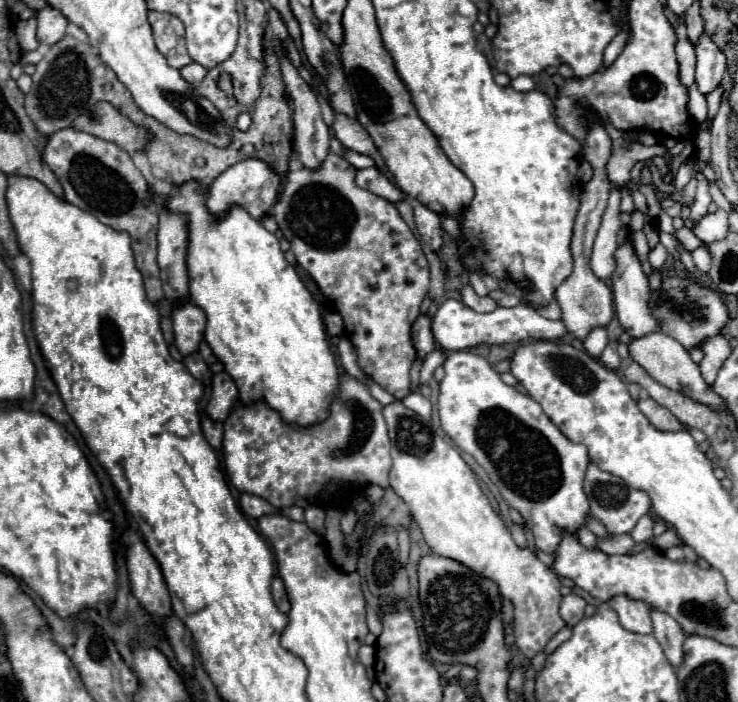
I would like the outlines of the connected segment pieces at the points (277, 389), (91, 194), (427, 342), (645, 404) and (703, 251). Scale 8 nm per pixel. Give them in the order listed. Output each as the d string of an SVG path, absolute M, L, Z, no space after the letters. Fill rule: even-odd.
M186 182L184 186L180 186L180 192L178 196L168 196L166 198L168 202L168 210L172 212L184 212L188 216L188 226L190 226L190 248L188 248L188 274L190 274L190 300L200 306L206 316L208 316L208 324L206 324L206 332L204 332L204 338L206 342L210 344L212 352L216 354L216 358L224 364L226 372L236 378L236 386L238 386L238 392L240 392L240 402L244 406L252 406L256 402L266 402L272 410L276 410L282 418L282 422L286 422L288 426L298 426L298 428L304 428L304 426L312 426L312 424L320 424L328 418L330 414L330 406L332 402L338 398L338 388L340 388L340 368L336 364L336 358L330 350L330 344L326 340L326 330L324 330L324 322L322 322L322 316L320 316L320 310L318 310L318 304L316 300L312 298L312 294L306 290L306 286L302 284L300 276L296 274L294 266L290 266L284 258L284 252L280 248L280 242L278 238L268 232L264 226L260 226L246 210L242 210L240 206L232 206L232 210L228 212L228 216L224 218L214 218L208 210L206 210L206 198L204 194L200 192L198 184L196 182Z
M58 130L48 138L42 154L44 162L56 174L64 188L64 196L70 204L92 212L102 224L128 232L132 240L132 250L136 258L136 268L144 276L144 286L150 302L164 298L158 264L156 264L156 230L158 230L158 208L152 202L146 204L150 196L144 176L134 168L132 158L118 144L102 140L94 134L82 130Z
M420 314L412 326L412 344L414 344L420 358L424 358L434 348L430 323L431 319L427 314Z
M640 398L638 408L642 410L642 414L650 420L650 424L654 428L658 428L658 430L682 430L682 424L678 422L678 418L670 410L666 410L664 406L660 406L656 400Z
M700 246L696 250L692 250L692 258L694 258L694 264L698 266L700 272L710 272L710 266L712 266L712 254L708 252L706 246Z

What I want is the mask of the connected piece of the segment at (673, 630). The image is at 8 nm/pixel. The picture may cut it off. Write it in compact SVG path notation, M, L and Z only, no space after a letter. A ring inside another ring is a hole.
M656 608L650 610L650 616L652 616L652 622L654 622L654 638L660 642L666 658L670 660L672 666L680 666L682 662L682 644L684 644L684 630L682 626L666 612L660 612Z

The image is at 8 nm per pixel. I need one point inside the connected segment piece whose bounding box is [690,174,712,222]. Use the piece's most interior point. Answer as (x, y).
(700, 205)

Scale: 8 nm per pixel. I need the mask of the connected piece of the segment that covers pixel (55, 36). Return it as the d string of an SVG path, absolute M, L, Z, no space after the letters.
M48 4L48 6L44 6L42 10L36 12L36 18L38 18L38 32L36 34L38 34L40 42L56 44L58 40L64 38L68 18L58 8L52 8Z

